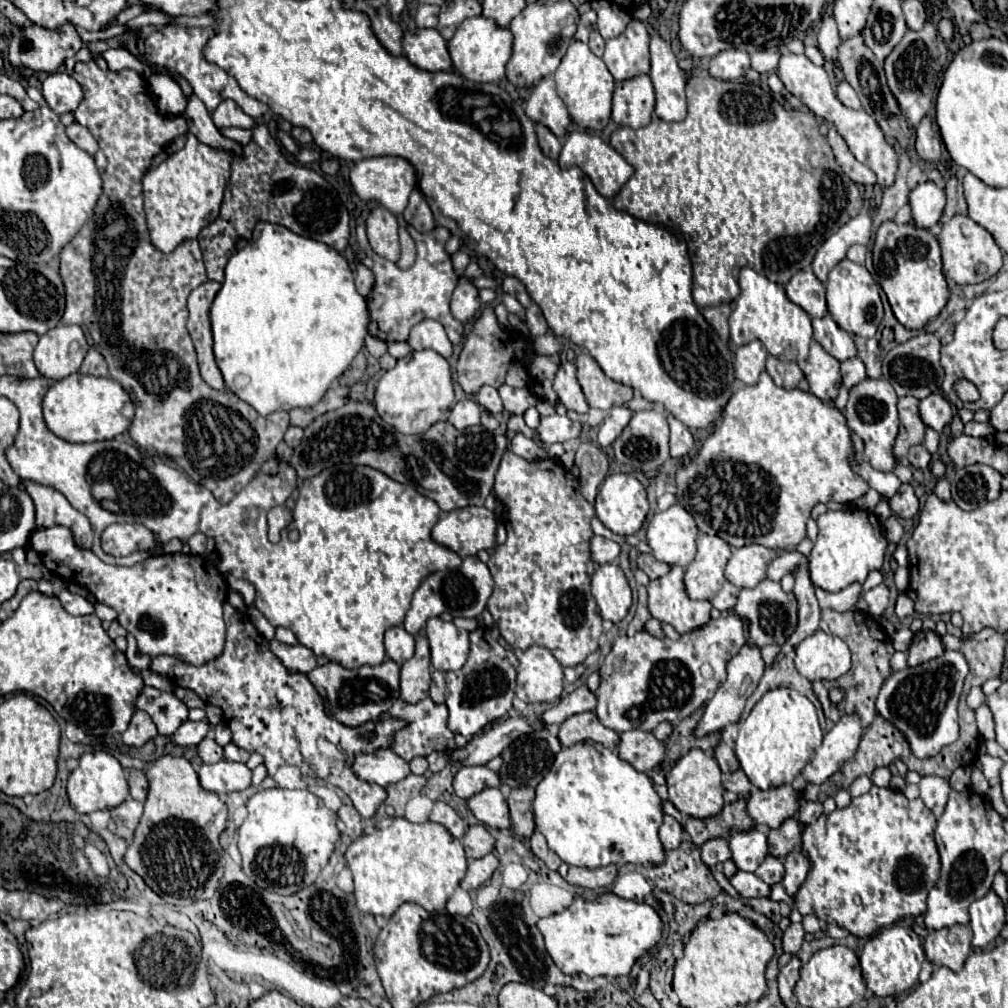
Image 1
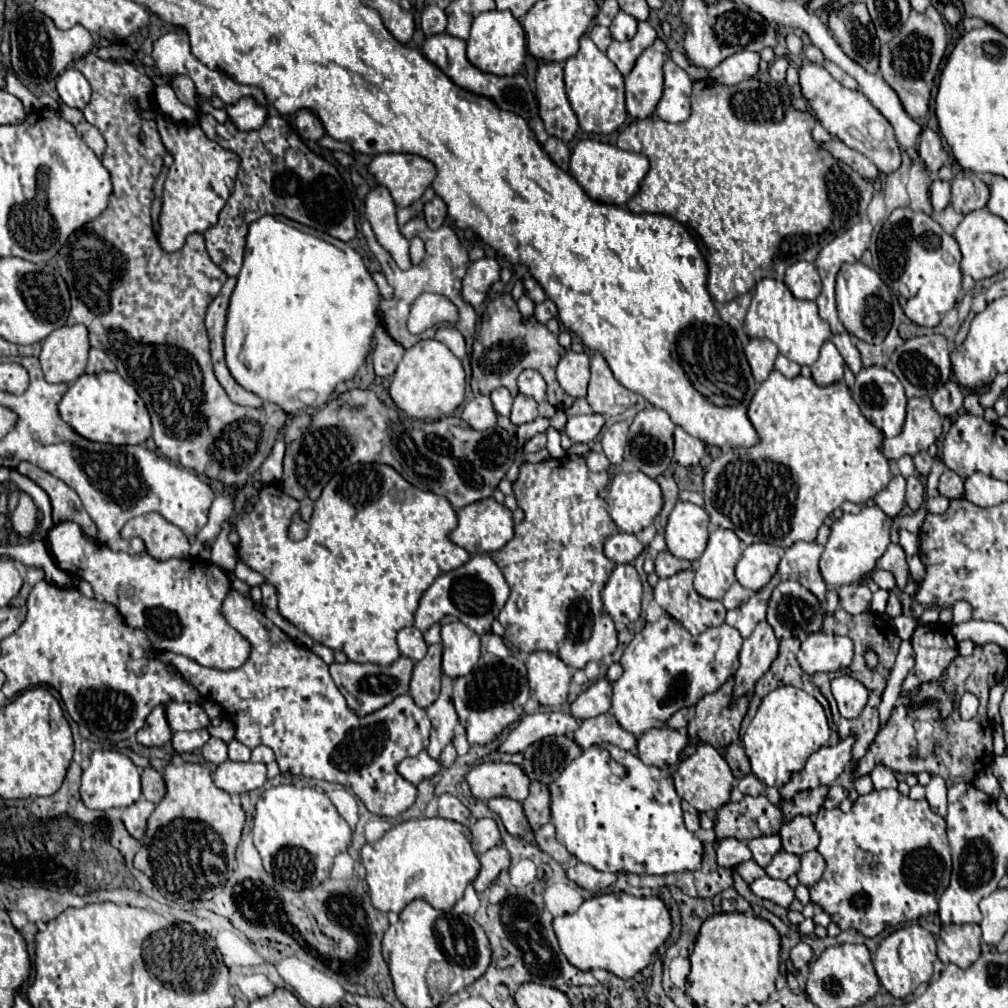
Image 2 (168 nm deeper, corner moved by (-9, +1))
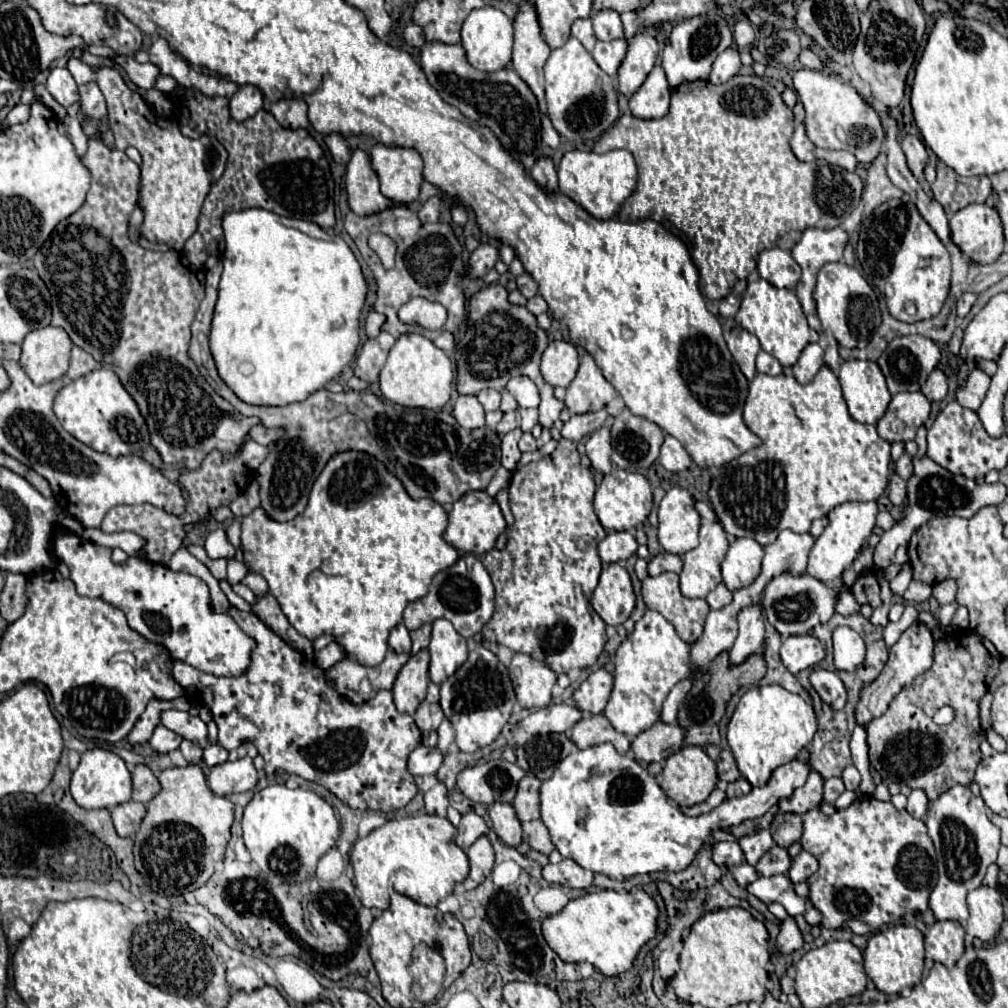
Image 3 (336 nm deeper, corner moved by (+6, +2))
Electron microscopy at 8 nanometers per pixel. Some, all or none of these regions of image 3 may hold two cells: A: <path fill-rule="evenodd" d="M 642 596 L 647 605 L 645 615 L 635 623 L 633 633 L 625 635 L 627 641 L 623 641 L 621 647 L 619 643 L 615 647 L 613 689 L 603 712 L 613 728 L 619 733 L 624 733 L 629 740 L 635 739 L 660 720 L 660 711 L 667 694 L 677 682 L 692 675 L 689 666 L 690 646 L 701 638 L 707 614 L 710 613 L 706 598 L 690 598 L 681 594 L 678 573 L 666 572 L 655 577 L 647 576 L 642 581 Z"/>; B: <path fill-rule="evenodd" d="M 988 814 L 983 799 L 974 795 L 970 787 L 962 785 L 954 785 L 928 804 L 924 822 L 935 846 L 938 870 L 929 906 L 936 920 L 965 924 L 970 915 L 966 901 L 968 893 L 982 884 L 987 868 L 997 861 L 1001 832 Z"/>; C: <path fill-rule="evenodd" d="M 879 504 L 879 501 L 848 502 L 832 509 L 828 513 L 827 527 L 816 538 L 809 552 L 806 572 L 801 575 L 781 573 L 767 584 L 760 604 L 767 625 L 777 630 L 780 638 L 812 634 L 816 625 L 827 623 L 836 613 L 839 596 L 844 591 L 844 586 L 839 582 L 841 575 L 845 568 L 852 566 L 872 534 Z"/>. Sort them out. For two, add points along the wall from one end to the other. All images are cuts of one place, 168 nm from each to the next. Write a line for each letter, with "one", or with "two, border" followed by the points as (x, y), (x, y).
A: two, border (647, 608), (660, 612), (672, 624), (676, 634), (690, 645)
B: one
C: two, border (806, 572), (825, 583), (838, 582)

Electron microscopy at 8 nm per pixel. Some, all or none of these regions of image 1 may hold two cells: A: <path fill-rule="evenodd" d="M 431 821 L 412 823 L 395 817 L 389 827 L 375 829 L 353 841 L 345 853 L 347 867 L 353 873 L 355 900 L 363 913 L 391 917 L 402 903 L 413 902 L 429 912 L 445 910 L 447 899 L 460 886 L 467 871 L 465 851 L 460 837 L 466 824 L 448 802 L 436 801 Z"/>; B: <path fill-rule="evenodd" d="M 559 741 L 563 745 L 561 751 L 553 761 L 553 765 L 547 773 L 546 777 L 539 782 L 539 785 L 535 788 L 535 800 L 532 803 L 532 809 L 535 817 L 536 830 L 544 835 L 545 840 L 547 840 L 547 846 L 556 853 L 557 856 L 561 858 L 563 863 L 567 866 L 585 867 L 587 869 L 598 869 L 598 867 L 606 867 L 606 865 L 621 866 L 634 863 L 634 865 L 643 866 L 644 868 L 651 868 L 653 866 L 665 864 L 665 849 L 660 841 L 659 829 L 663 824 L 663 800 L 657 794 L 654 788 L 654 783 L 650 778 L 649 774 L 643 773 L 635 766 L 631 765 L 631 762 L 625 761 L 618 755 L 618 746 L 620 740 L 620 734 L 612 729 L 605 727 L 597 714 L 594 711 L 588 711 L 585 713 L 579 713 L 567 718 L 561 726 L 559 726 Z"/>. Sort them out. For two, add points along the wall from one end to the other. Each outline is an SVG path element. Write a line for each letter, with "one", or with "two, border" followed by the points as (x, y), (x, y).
A: two, border (431, 821), (443, 824), (459, 838)
B: two, border (563, 748), (589, 739), (616, 751)

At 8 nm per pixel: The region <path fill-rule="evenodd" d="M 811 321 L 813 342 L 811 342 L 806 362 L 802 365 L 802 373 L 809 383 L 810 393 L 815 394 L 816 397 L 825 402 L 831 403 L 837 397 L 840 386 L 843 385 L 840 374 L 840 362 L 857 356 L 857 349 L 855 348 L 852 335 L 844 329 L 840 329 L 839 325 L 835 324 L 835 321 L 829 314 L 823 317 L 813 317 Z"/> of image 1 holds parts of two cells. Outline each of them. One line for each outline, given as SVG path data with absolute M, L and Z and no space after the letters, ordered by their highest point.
M829 314L823 317L813 317L811 321L813 340L820 343L827 350L827 353L833 355L837 361L843 362L857 356L852 335L844 329L840 329Z
M813 340L802 373L809 383L810 393L825 402L832 402L842 386L840 362L833 357L820 343Z

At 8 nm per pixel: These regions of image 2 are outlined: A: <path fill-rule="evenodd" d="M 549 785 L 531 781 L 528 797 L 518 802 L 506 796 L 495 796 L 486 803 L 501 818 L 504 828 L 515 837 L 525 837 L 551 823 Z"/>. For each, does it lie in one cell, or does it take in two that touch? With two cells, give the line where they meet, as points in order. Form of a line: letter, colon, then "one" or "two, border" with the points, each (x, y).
A: two, border (521, 803), (523, 814), (531, 831)

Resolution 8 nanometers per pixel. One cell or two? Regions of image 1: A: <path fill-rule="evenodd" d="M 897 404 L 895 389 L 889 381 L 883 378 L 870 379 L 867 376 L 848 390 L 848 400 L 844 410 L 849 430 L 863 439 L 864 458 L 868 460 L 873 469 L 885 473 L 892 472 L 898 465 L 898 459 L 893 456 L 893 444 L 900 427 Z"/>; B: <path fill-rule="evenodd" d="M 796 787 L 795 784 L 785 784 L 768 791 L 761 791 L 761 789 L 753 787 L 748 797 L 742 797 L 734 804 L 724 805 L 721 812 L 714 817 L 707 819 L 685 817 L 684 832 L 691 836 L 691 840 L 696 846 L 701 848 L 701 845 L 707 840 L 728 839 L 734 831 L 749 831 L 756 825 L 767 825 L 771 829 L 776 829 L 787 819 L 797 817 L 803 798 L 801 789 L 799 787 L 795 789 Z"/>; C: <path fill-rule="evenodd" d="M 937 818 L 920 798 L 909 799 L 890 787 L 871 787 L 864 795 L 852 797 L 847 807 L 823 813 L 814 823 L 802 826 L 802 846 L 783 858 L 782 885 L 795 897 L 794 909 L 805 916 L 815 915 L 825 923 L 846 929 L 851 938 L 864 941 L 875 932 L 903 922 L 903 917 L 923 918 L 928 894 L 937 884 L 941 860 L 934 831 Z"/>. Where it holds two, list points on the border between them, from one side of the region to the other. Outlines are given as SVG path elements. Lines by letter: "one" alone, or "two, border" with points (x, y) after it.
A: one
B: two, border (746, 797), (746, 811), (756, 824)
C: two, border (801, 847), (804, 856), (809, 862), (809, 867), (805, 879), (794, 895)

